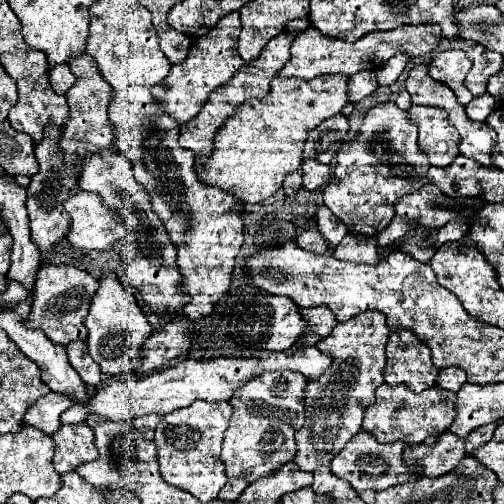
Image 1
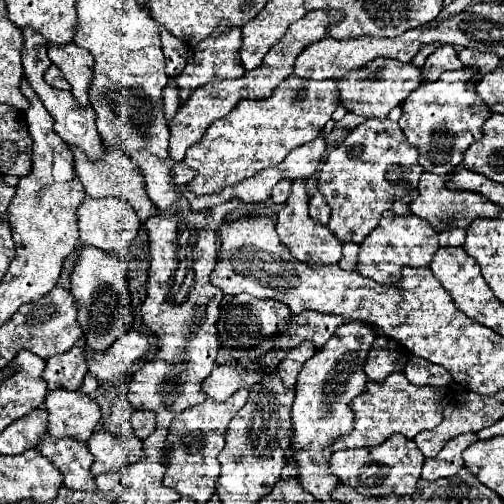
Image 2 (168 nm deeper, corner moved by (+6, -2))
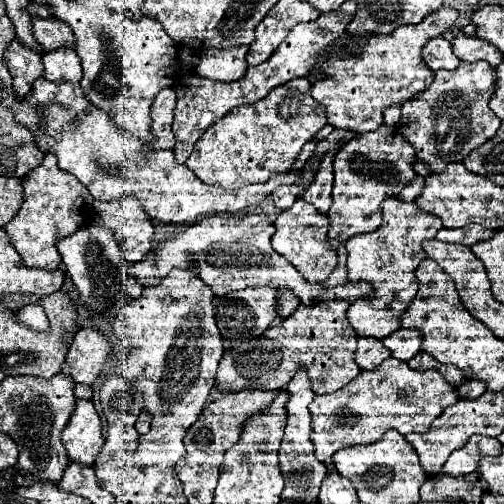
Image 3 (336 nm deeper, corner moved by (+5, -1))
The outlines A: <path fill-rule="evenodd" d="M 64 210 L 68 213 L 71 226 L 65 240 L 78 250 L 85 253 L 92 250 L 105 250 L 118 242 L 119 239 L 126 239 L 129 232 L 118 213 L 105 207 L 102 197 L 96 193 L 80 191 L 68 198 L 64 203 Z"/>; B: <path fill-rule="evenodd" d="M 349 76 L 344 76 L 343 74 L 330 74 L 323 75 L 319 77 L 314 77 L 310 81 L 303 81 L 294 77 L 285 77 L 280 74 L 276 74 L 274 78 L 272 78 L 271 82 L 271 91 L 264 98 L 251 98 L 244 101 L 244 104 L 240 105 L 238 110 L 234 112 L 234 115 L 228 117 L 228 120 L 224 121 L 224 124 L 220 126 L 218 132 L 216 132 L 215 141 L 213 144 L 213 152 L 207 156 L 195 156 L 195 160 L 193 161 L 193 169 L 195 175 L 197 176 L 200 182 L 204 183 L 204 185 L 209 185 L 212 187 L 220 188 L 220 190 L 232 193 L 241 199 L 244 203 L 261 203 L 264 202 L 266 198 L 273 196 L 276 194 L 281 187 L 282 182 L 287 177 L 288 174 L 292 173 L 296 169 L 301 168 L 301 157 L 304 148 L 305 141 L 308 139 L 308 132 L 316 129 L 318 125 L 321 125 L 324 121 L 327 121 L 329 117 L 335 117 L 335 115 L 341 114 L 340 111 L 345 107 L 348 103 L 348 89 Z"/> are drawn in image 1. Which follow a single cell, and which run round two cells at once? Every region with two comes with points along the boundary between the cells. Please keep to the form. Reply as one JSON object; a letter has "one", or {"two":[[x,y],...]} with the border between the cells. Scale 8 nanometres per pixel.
{"A":"one","B":"one"}

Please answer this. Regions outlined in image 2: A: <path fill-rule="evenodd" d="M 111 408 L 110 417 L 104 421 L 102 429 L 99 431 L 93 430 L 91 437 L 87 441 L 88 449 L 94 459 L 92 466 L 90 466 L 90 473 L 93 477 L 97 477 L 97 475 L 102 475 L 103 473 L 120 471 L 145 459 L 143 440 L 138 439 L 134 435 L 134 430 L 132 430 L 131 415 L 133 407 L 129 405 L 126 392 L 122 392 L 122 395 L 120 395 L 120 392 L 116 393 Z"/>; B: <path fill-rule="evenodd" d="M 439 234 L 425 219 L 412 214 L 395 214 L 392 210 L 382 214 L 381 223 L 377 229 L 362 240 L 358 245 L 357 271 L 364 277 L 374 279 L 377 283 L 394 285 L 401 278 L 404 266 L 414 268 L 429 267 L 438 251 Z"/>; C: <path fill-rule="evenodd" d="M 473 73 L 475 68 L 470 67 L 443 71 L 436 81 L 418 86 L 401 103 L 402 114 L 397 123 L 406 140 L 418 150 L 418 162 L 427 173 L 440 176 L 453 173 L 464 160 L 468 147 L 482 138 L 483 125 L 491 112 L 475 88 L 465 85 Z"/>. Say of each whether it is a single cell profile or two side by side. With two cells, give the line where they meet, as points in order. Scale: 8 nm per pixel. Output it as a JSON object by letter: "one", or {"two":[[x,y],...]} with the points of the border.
{"A":"one","B":"one","C":"one"}

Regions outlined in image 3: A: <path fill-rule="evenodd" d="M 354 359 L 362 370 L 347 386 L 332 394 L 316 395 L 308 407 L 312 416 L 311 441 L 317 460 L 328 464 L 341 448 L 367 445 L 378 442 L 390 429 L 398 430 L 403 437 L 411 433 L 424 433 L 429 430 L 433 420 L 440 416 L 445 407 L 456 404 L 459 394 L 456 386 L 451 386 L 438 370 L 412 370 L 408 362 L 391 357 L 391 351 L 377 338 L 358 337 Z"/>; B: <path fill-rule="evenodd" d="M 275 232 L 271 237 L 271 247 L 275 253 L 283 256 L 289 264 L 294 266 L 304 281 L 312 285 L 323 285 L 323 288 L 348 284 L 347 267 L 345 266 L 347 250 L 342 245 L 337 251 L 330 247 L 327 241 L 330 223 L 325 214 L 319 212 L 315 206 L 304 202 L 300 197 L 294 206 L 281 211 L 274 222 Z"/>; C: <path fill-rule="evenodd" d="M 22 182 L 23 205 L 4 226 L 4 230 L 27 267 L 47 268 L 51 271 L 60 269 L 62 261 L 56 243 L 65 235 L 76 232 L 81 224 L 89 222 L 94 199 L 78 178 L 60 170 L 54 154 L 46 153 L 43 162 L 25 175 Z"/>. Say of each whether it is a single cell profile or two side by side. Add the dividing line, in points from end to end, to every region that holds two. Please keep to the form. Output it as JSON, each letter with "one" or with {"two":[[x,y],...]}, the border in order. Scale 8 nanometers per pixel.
{"A":{"two":[[390,357],[387,357],[373,369],[362,370]]},"B":{"two":[[336,251],[336,266],[321,284]]},"C":"one"}

